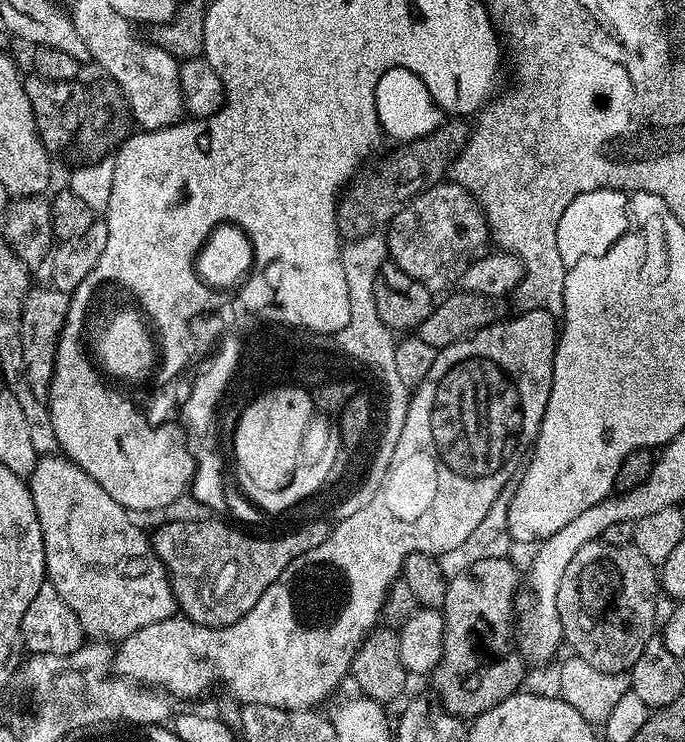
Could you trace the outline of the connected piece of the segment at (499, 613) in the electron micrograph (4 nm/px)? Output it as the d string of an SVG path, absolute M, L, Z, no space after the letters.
M508 556L482 558L474 566L466 566L462 574L451 577L446 590L446 602L442 609L444 614L444 649L438 666L430 673L432 688L437 692L439 703L452 716L465 722L486 714L498 702L506 702L515 692L521 691L524 680L526 661L520 655L514 643L514 621L518 604L514 597L522 588L522 572L511 564Z

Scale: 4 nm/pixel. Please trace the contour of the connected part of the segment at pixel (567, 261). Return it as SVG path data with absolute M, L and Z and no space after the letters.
M612 188L578 194L578 198L566 206L562 222L558 222L558 254L562 254L565 266L584 264L584 260L604 260L604 256L612 256L610 246L618 242L618 238L628 240L628 236L636 236L640 224L636 224L636 208L632 208L632 204L636 204L636 194L615 192Z

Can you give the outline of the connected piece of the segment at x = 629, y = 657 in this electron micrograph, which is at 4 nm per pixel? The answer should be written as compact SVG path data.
M591 540L574 558L570 558L570 566L566 566L566 574L562 574L562 582L558 582L558 618L562 622L564 639L567 647L572 647L571 651L578 658L590 662L590 666L595 666L597 670L606 670L607 672L628 672L642 658L642 650L646 650L646 642L650 642L657 635L658 620L656 624L656 588L658 592L658 572L657 569L631 543L627 544L608 544L605 540Z

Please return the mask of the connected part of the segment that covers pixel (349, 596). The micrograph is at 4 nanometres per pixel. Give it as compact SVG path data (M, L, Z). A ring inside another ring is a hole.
M533 308L529 312L521 311L516 315L520 316L514 317L515 315L513 315L511 318L499 320L497 324L491 324L488 328L483 328L472 336L467 336L465 340L459 340L457 344L437 351L434 366L430 366L430 374L426 374L426 378L421 384L416 385L411 393L406 424L402 434L399 435L394 458L391 459L390 466L385 468L380 488L374 494L374 498L370 498L370 502L366 502L366 506L362 506L362 510L350 514L350 518L336 520L331 525L326 542L322 542L322 546L314 546L310 550L306 550L306 554L294 558L294 562L290 562L290 566L286 566L286 570L282 570L282 574L278 574L276 581L262 594L262 598L258 598L258 602L254 602L254 606L245 616L238 618L238 622L221 628L202 626L198 622L189 620L183 614L171 616L162 622L154 622L150 626L142 626L142 630L119 641L118 647L115 649L115 675L147 685L151 689L163 690L172 698L181 696L184 700L190 699L191 696L202 695L207 688L214 687L221 680L229 688L225 689L239 700L241 705L265 704L266 706L289 708L292 712L312 710L320 706L316 704L322 703L343 682L344 676L346 680L351 673L354 654L360 649L369 632L377 627L384 611L384 599L388 596L393 582L403 573L406 558L415 552L424 552L427 556L439 558L445 552L462 546L462 542L466 542L466 538L470 538L470 534L474 534L474 530L485 527L487 520L484 519L491 514L496 499L503 494L504 487L506 487L506 492L510 481L517 475L521 465L525 463L540 429L546 402L550 398L550 386L554 378L558 320L551 311L539 308Z

